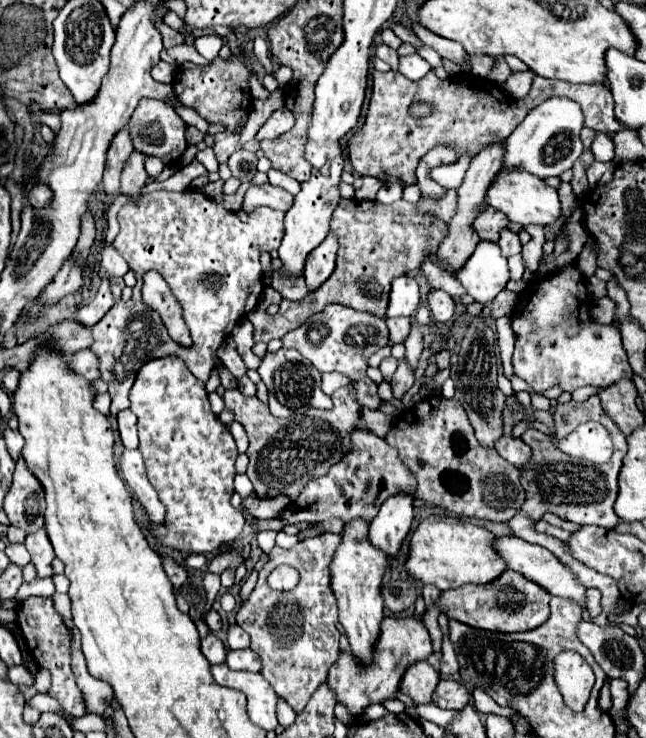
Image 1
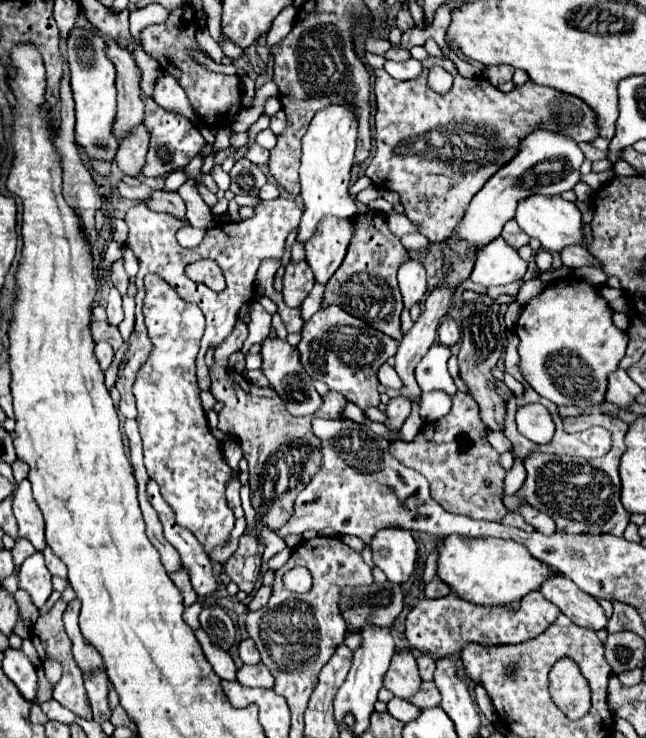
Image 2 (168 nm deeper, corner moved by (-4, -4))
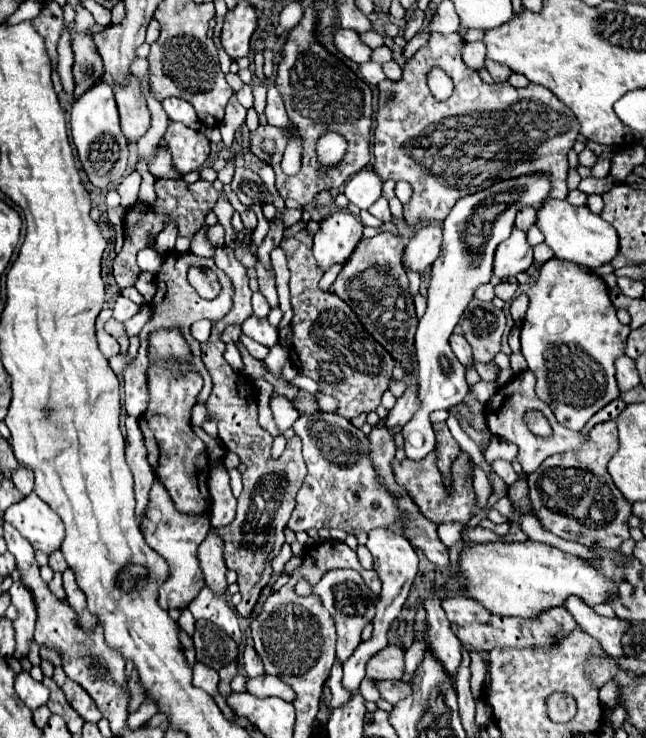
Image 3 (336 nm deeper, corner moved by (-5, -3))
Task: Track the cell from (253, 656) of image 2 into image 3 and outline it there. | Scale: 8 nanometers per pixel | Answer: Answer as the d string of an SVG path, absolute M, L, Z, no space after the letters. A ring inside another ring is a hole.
M246 646L242 658L244 658L244 668L246 668L248 678L256 678L256 676L264 674L264 666L260 662L260 656L256 654L256 650L252 646Z

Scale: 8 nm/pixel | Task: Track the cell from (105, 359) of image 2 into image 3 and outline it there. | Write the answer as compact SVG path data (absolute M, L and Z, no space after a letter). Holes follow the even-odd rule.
M98 324L98 342L100 342L100 350L102 350L102 354L104 354L106 358L110 358L110 356L114 356L114 354L120 352L118 340L116 340L114 336L110 336L100 324Z

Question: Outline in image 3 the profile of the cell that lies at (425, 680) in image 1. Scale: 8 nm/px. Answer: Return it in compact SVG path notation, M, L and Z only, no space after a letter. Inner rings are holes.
M394 644L376 652L366 666L366 678L370 680L400 680L402 674L404 674L404 650Z

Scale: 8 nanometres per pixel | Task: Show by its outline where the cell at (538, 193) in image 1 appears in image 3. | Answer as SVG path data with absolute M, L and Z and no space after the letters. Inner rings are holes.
M548 200L540 206L536 216L538 228L546 236L546 244L552 248L554 256L560 260L580 262L590 270L610 264L618 254L618 234L612 224L604 222L598 214L592 214L588 206L572 206L566 200Z

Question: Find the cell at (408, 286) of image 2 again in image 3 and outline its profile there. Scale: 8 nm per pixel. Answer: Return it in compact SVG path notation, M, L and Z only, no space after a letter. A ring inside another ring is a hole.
M428 224L428 226L420 228L404 250L406 266L410 270L422 274L438 258L440 244L442 244L442 226L440 224Z

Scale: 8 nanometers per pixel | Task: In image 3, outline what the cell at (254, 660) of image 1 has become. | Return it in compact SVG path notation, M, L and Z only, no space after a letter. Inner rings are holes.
M260 676L260 678L250 678L248 680L248 692L258 696L258 698L270 698L270 696L276 696L276 698L282 698L286 702L294 702L296 698L296 692L292 688L286 686L286 682L282 682L280 678L274 678L274 676Z

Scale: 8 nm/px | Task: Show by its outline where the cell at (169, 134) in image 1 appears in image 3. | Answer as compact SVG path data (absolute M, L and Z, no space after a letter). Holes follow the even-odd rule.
M170 122L164 134L178 172L188 174L200 170L210 156L210 142L202 132L196 132L180 122Z

